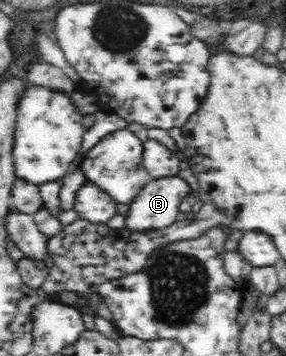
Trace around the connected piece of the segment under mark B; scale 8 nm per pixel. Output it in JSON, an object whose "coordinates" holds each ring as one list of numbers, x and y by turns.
{"coordinates":[[177,173,153,178,130,203,124,217,126,228,131,231,149,231,149,229,161,229,171,225,178,220,182,201,190,199,191,193,189,183]]}

